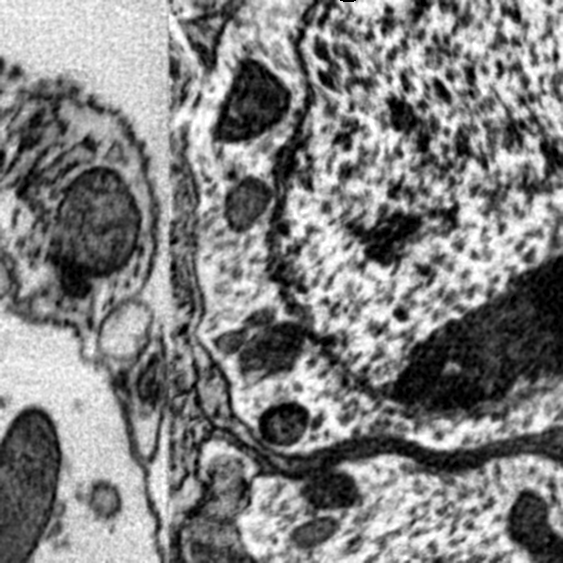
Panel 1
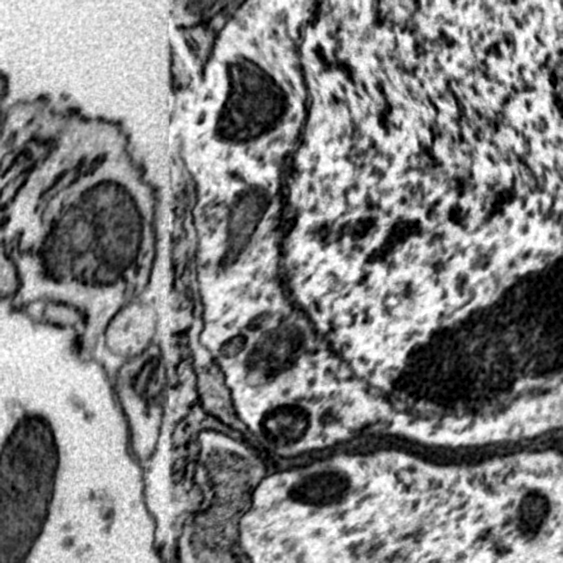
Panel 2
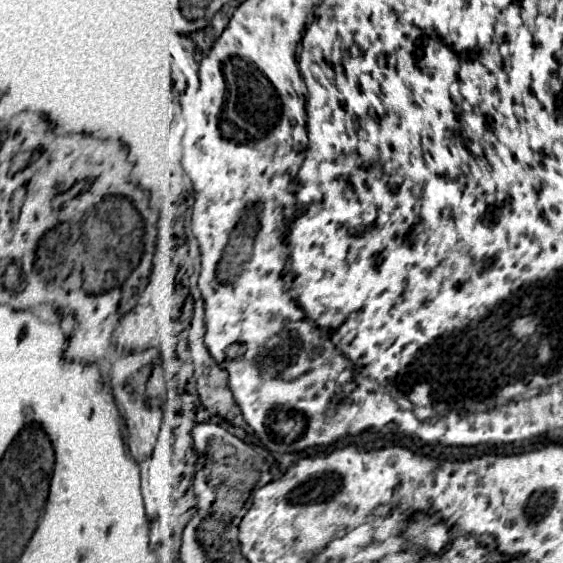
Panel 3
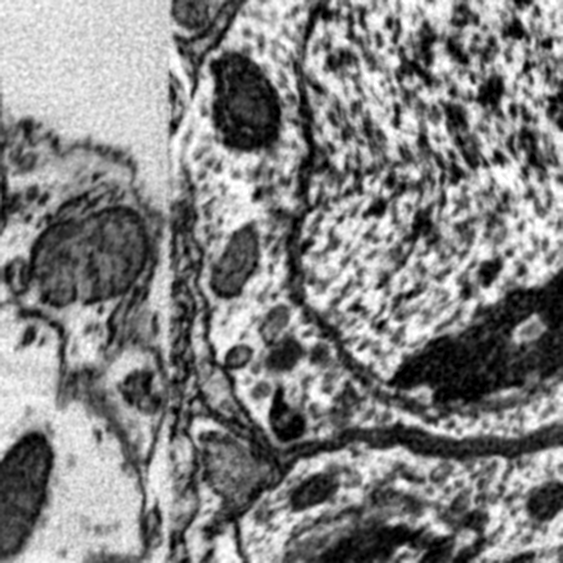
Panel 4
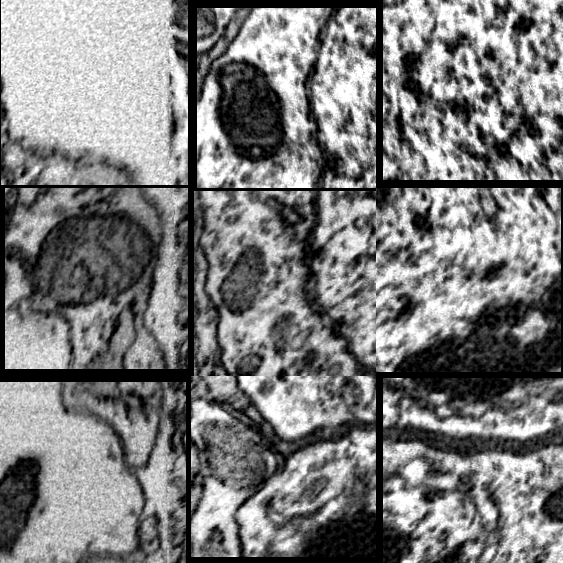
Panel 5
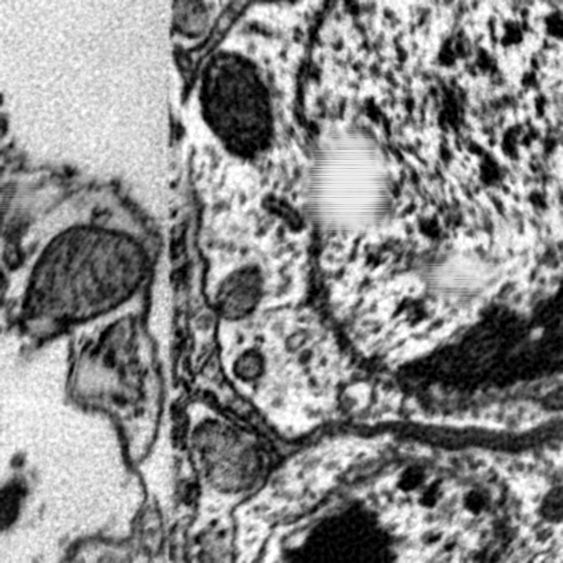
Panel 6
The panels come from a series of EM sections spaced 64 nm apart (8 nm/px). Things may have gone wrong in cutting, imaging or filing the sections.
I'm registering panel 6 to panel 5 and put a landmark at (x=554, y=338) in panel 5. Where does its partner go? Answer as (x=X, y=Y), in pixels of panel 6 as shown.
(x=556, y=342)

